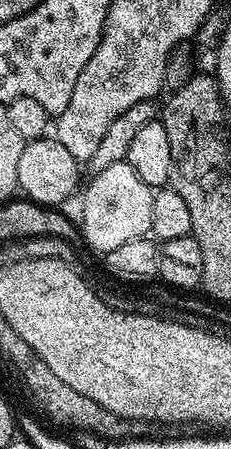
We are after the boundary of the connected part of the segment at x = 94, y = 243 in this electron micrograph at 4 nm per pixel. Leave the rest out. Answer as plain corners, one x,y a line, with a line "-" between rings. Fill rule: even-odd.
126,160
113,162
113,166
105,166
105,170
95,172
83,192
83,224
81,220
81,240
93,251
106,254
109,250
117,250
117,246
125,246
125,242
142,240
151,231
153,222
153,198
155,192
141,178
137,178
137,170
129,166

